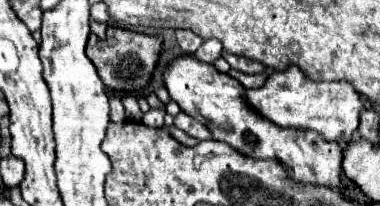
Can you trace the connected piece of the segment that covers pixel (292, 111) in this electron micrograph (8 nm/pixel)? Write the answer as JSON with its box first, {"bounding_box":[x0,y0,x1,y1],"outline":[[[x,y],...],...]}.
{"bounding_box":[246,65,364,145],"outline":[[[296,65],[272,73],[258,89],[246,89],[246,99],[262,117],[280,127],[310,129],[326,141],[336,141],[340,145],[352,139],[358,127],[358,115],[364,107],[360,93],[352,85],[346,85],[346,81],[312,81]]]}

